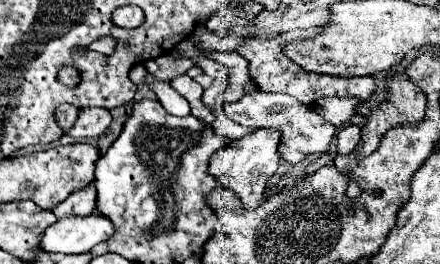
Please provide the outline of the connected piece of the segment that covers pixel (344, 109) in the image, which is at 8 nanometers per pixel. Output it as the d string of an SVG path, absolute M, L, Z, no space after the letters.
M328 97L328 99L320 99L316 103L316 111L326 121L330 121L334 127L342 127L342 125L350 123L350 119L354 115L358 115L358 105L362 105L362 103L366 103L366 101L358 99L358 97L346 97L346 99Z

